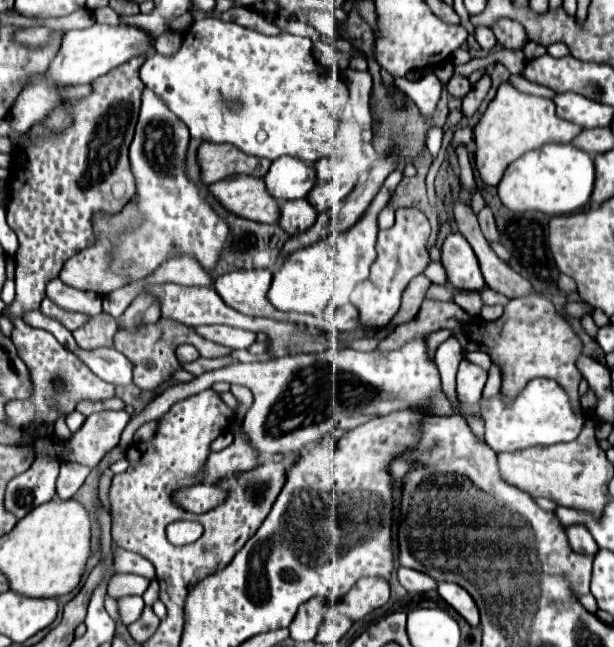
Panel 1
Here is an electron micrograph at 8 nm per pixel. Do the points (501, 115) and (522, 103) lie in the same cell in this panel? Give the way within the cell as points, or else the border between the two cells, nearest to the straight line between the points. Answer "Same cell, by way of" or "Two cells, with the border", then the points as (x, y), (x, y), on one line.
Same cell, by way of (511, 108)

